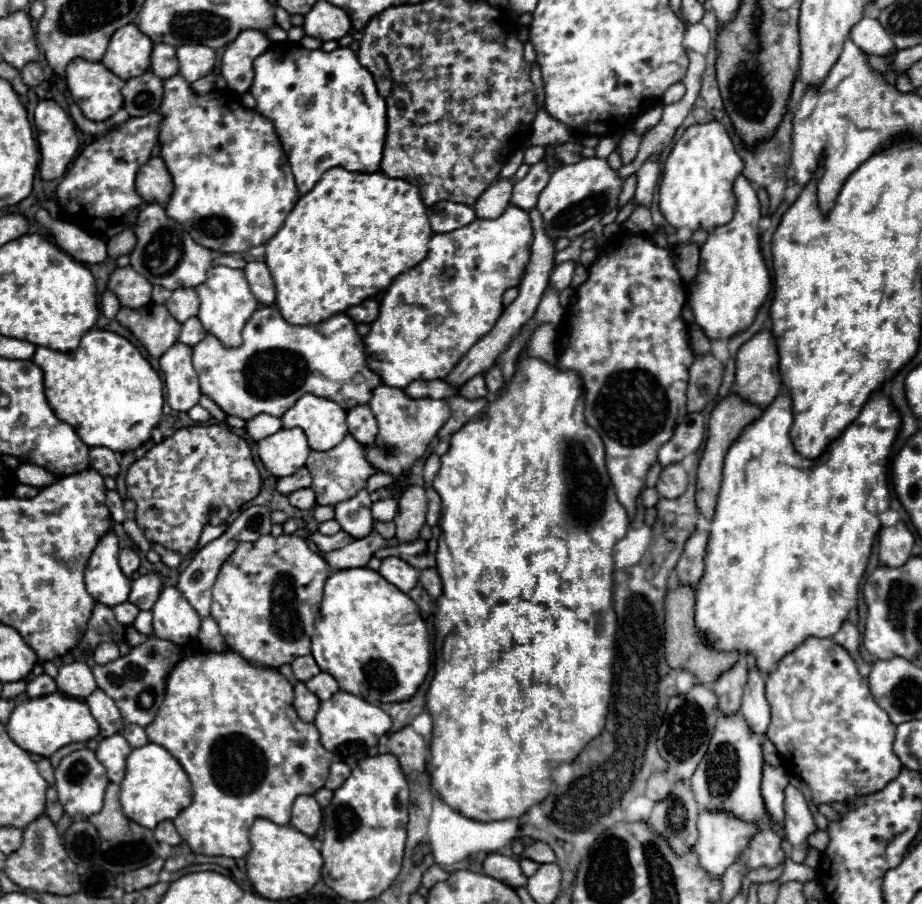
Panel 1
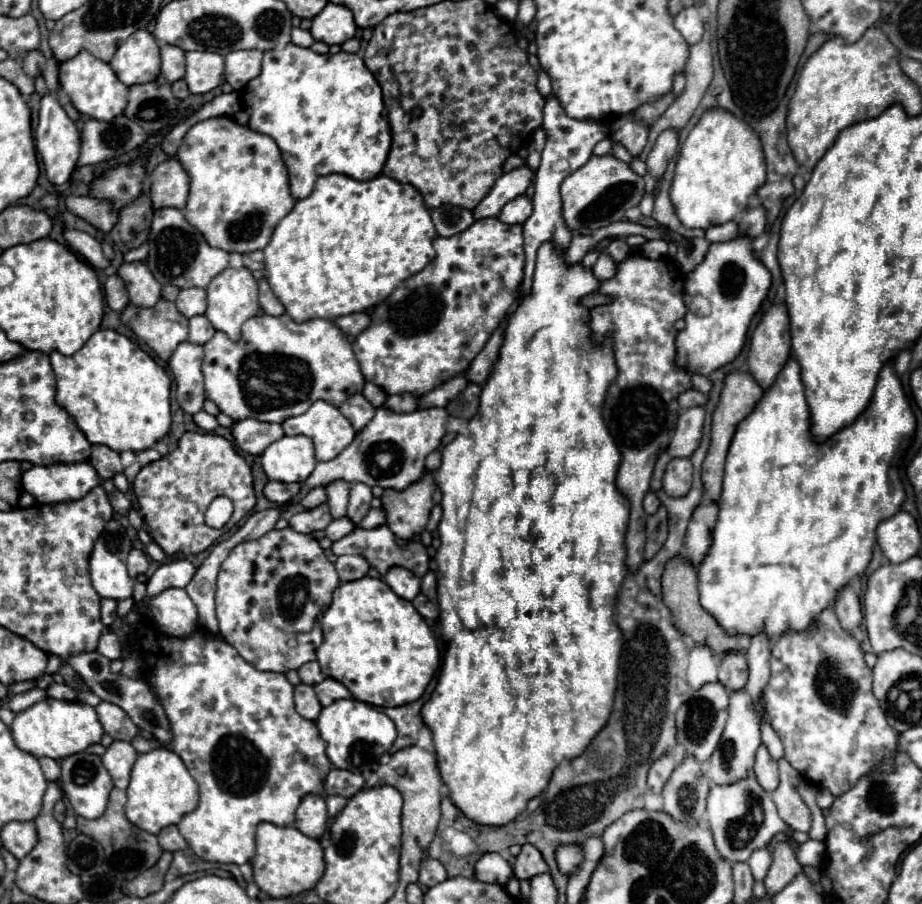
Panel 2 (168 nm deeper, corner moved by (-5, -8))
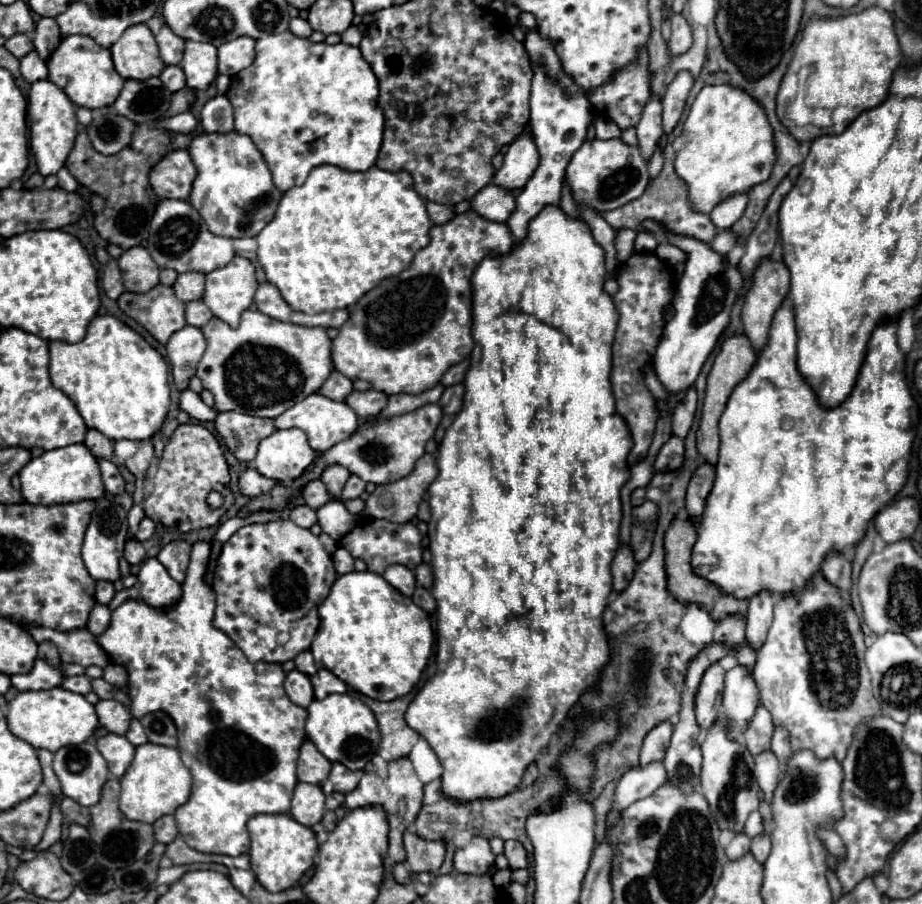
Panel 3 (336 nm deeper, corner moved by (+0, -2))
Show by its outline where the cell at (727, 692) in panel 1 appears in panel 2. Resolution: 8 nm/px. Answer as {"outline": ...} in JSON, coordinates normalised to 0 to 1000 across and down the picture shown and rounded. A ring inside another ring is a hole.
{"outline":[[[790,721],[783,726],[781,741],[779,741],[779,754],[790,765],[800,765],[811,754],[811,737],[809,726],[803,721]]]}

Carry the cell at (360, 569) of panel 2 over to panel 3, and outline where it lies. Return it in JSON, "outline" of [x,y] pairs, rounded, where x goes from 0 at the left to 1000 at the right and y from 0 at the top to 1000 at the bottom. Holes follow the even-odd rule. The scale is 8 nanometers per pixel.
{"outline":[[[366,606],[366,611],[361,613],[361,622],[363,622],[366,635],[383,633],[383,615],[374,606]]]}

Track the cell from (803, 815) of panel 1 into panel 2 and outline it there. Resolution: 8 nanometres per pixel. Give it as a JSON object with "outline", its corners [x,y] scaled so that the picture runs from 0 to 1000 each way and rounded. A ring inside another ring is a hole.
{"outline":[[[850,838],[844,841],[844,852],[846,852],[846,867],[837,878],[844,900],[859,918],[876,920],[881,903],[879,903],[876,892],[872,889],[872,885],[868,883],[863,874],[870,858],[866,858],[866,854],[861,854],[861,850]]]}

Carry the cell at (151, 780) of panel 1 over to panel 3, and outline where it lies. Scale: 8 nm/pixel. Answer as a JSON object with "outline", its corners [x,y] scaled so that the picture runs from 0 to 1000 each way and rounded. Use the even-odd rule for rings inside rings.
{"outline":[[[159,821],[146,827],[146,841],[131,861],[129,896],[140,907],[166,912],[170,905],[188,900],[192,892],[203,887],[205,878],[207,878],[207,854],[196,843],[194,830]]]}

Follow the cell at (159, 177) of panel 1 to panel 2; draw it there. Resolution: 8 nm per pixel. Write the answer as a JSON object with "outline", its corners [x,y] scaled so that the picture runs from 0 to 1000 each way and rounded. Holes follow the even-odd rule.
{"outline":[[[178,177],[167,186],[163,197],[163,221],[167,230],[200,230],[204,219],[204,192],[193,177]]]}

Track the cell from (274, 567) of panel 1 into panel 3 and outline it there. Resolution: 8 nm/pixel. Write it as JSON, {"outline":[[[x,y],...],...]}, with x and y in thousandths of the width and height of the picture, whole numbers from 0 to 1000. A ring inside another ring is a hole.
{"outline":[[[300,575],[290,580],[268,580],[259,584],[248,600],[242,602],[240,615],[235,619],[231,653],[235,657],[233,673],[233,692],[248,701],[253,710],[266,721],[272,732],[309,732],[318,730],[326,719],[337,715],[337,708],[313,708],[311,712],[300,712],[300,701],[305,697],[316,697],[322,686],[326,686],[335,675],[339,675],[348,664],[355,662],[361,644],[366,642],[366,633],[359,615],[352,611],[350,602],[344,593],[339,593],[333,584],[322,582],[316,575]]]}

